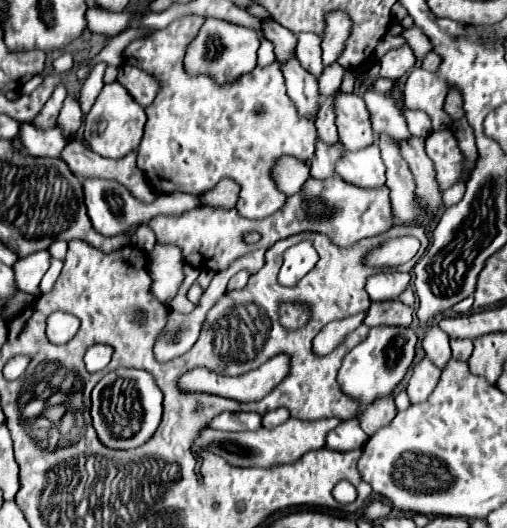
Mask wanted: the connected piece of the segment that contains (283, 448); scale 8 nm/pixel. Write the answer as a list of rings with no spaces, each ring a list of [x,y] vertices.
[[[288,419],[276,429],[256,429],[256,431],[242,431],[242,433],[230,433],[230,431],[214,431],[214,429],[202,429],[194,443],[192,443],[192,455],[200,461],[200,453],[208,451],[222,459],[226,459],[230,465],[236,467],[272,467],[278,463],[292,463],[298,457],[302,457],[306,451],[322,449],[324,437],[328,431],[338,427],[342,419],[318,419],[318,421],[300,421],[300,419]]]

